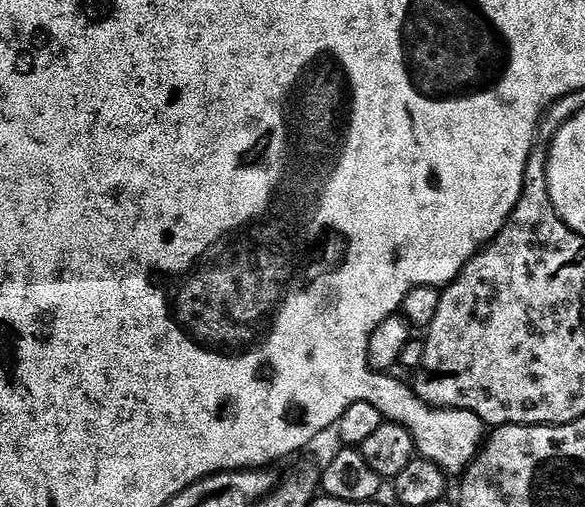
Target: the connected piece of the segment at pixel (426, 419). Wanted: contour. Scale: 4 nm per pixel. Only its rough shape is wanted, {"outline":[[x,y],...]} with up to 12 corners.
{"outline":[[386,375],[375,389],[385,421],[407,427],[418,454],[464,474],[487,437],[466,409],[424,404]]}

